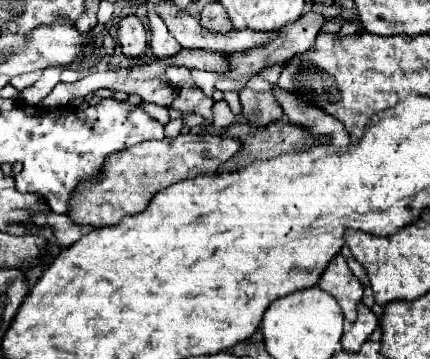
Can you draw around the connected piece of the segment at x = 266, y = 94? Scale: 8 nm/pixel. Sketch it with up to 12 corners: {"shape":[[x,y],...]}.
{"shape":[[254,77],[239,93],[252,126],[284,120],[272,84]]}

